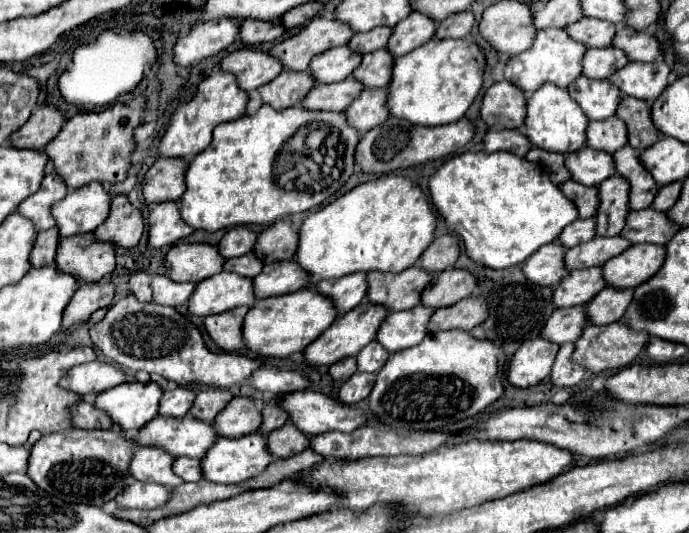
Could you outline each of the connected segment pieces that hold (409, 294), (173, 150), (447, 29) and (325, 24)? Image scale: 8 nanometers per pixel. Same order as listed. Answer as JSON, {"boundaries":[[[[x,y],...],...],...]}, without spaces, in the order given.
{"boundaries":[[[[406,268],[396,276],[382,276],[380,272],[368,272],[368,292],[366,300],[370,304],[380,304],[388,312],[410,310],[420,302],[420,292],[430,282],[430,274],[422,268]]],[[[214,70],[206,80],[202,80],[198,84],[194,98],[186,104],[180,104],[170,114],[168,128],[162,134],[160,144],[158,144],[158,156],[162,156],[162,158],[192,158],[192,156],[200,154],[202,150],[208,148],[208,144],[212,140],[212,130],[222,122],[240,118],[244,114],[246,102],[248,102],[248,94],[244,94],[238,88],[236,78],[232,74]]],[[[470,10],[458,12],[448,16],[444,22],[440,22],[436,26],[436,38],[444,40],[444,38],[464,38],[474,26],[474,16]]],[[[316,16],[298,34],[278,42],[270,50],[270,56],[276,58],[286,70],[304,72],[312,56],[334,46],[344,46],[350,38],[352,30],[348,26]]]]}

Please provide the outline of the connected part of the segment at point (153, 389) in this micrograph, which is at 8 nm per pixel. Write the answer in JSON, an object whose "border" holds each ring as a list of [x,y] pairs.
{"border":[[[130,380],[104,390],[96,396],[94,406],[106,412],[122,430],[136,430],[158,416],[158,400],[162,390],[154,382]]]}

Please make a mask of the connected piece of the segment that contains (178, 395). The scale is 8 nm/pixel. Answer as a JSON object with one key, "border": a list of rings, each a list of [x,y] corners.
{"border":[[[174,388],[164,392],[160,400],[160,416],[172,416],[172,418],[184,418],[188,414],[188,408],[192,406],[194,392],[186,388]]]}

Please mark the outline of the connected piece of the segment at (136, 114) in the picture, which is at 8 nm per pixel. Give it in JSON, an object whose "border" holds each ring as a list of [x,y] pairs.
{"border":[[[136,98],[124,104],[116,102],[104,112],[80,112],[66,120],[58,136],[46,146],[46,156],[70,190],[82,188],[90,182],[116,184],[126,178],[130,154],[134,150],[132,130],[140,124],[142,110],[144,100]]]}

